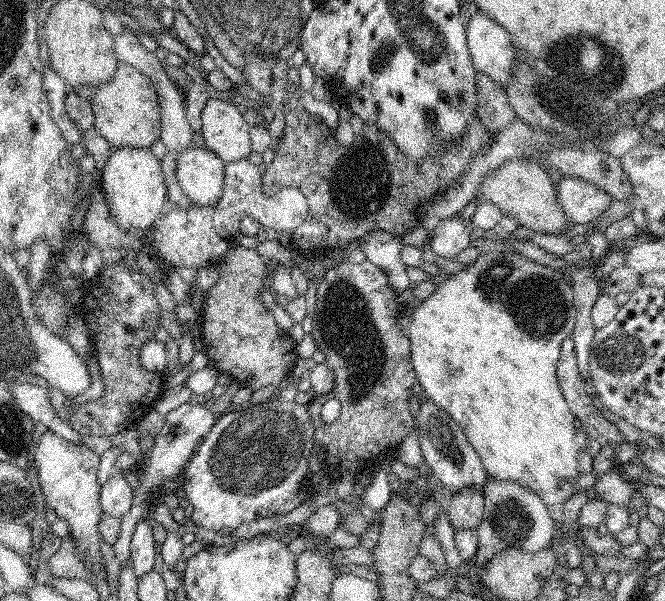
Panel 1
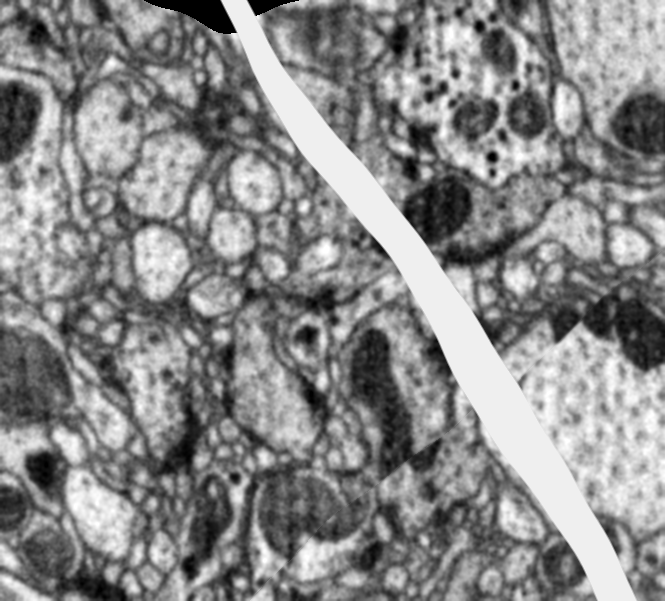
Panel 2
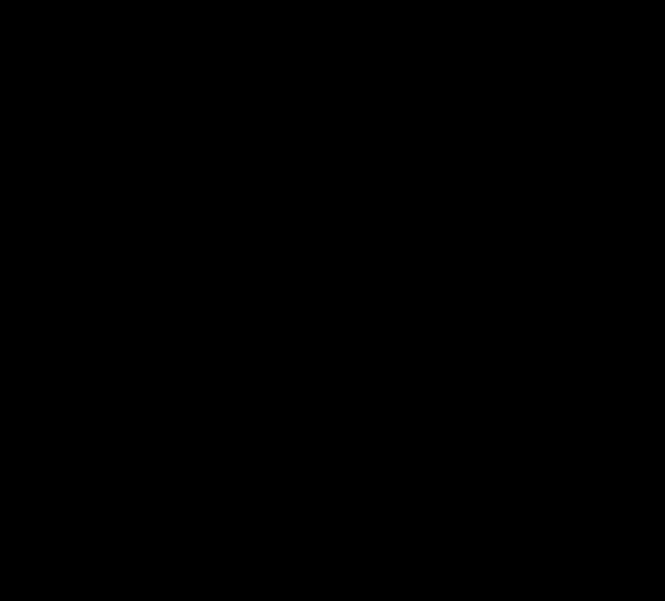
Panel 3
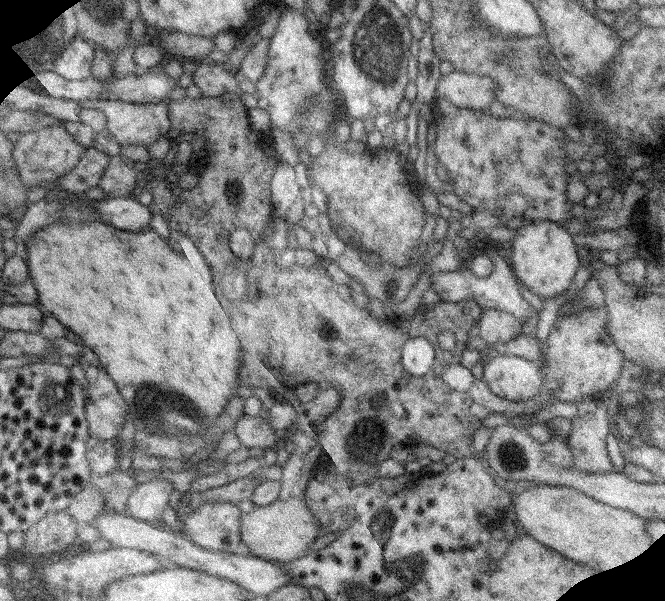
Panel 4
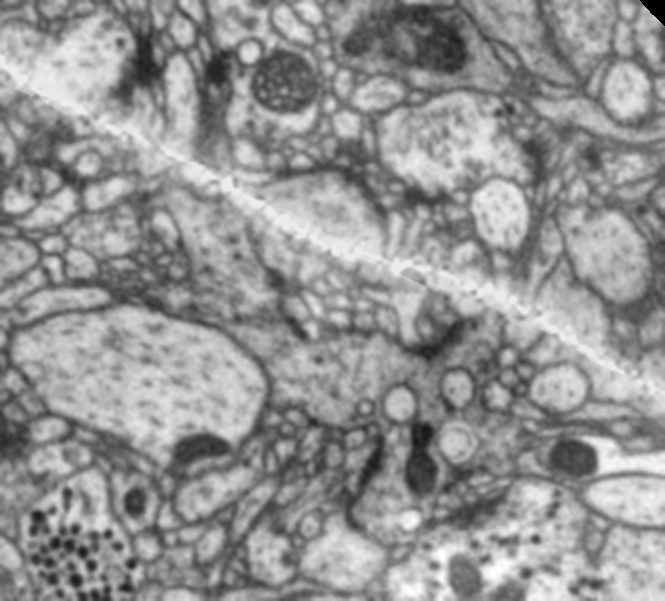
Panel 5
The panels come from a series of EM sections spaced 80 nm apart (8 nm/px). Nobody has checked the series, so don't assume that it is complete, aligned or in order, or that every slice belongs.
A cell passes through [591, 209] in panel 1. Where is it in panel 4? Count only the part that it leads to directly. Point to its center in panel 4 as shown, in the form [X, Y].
[214, 524]

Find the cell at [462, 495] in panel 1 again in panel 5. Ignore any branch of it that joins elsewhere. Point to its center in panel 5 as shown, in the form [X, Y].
[79, 265]

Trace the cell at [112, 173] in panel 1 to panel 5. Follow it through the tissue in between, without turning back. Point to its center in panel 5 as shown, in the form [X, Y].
[498, 214]

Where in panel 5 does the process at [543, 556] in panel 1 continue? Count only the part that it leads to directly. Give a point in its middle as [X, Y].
[7, 258]

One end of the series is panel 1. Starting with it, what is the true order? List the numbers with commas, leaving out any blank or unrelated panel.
1, 2, 4, 5

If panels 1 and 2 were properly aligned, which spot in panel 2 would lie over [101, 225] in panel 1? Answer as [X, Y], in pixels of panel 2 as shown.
[131, 292]

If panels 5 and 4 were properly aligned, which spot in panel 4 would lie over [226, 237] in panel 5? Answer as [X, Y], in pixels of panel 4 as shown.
[255, 164]

